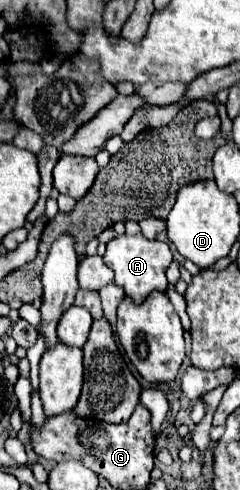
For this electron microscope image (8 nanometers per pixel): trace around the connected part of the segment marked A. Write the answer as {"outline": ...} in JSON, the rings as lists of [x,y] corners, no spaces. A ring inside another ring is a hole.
{"outline":[[[122,233],[108,243],[104,261],[116,273],[114,283],[120,285],[126,291],[126,295],[130,295],[136,303],[142,303],[152,291],[166,291],[168,287],[166,273],[164,273],[166,267],[172,263],[172,251],[168,243],[146,239],[142,233],[136,233],[136,235]]]}

